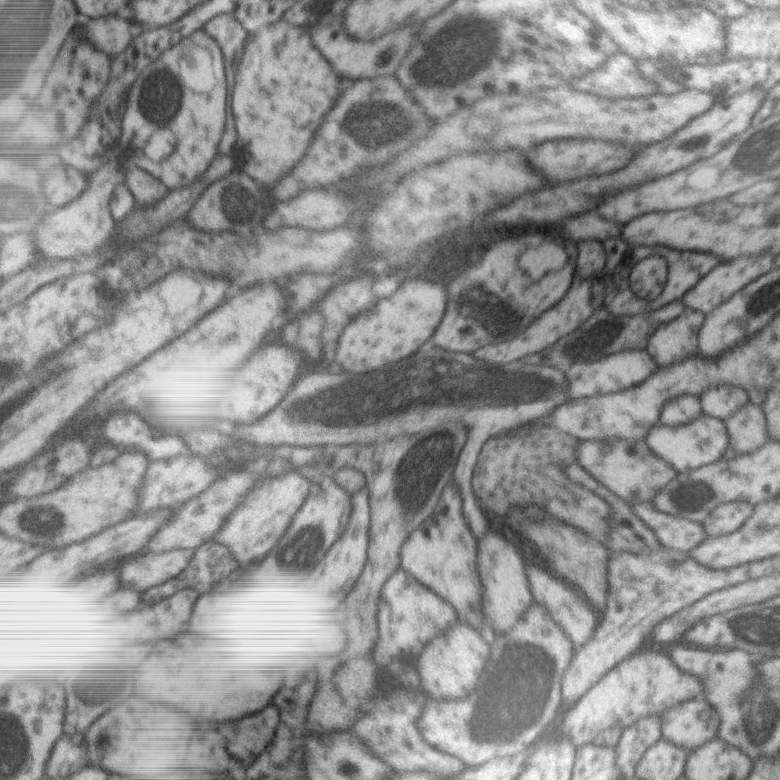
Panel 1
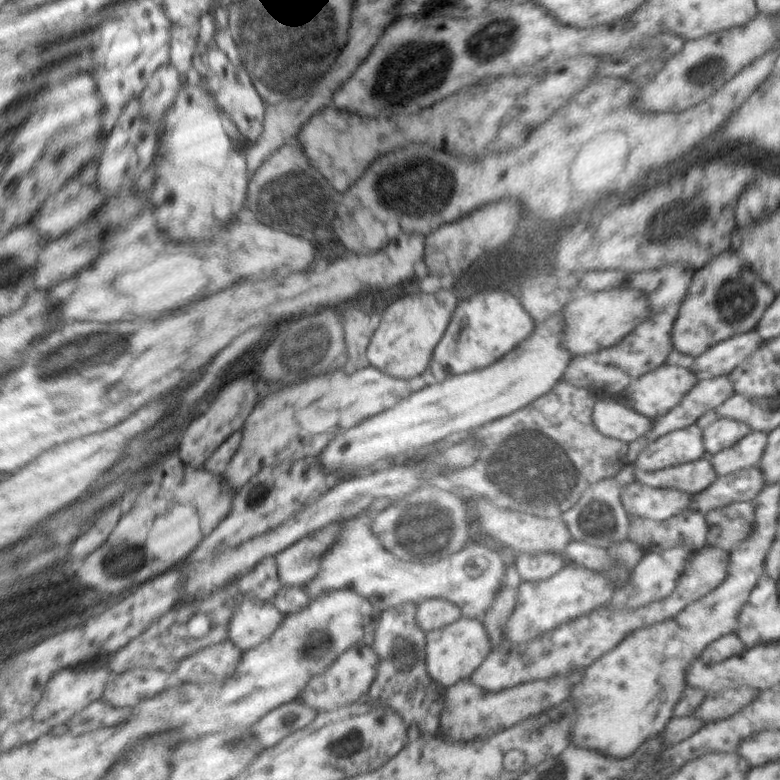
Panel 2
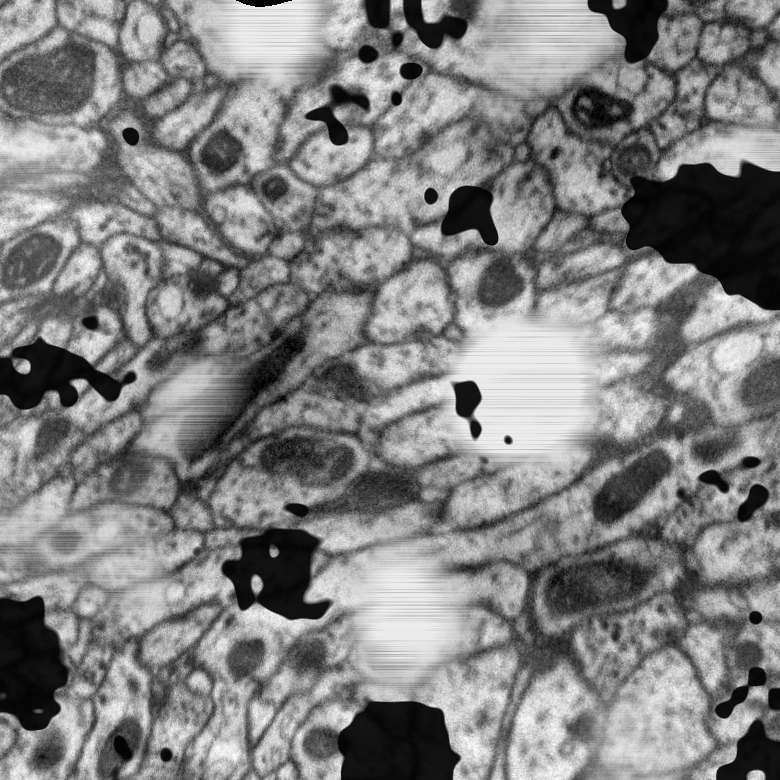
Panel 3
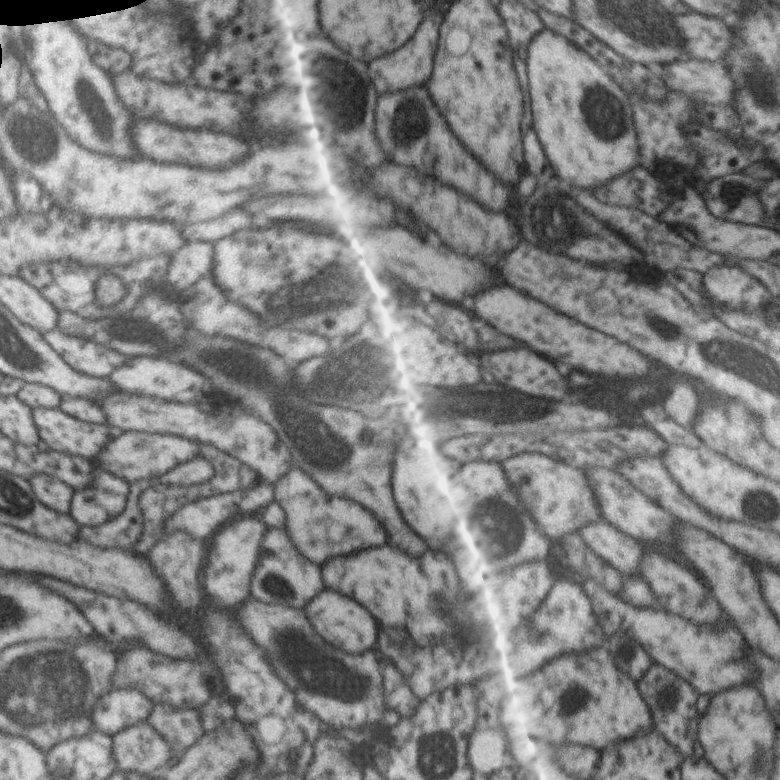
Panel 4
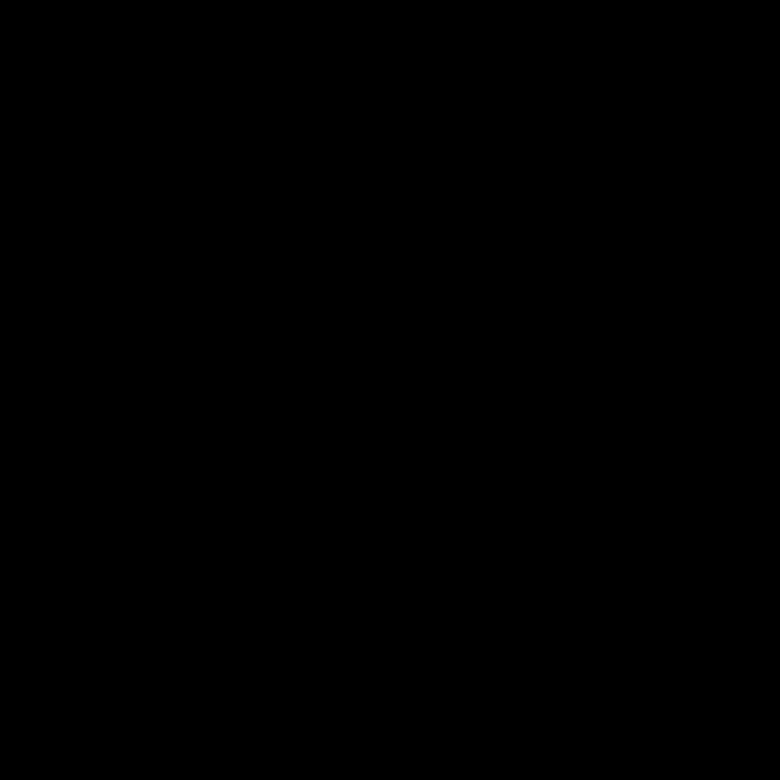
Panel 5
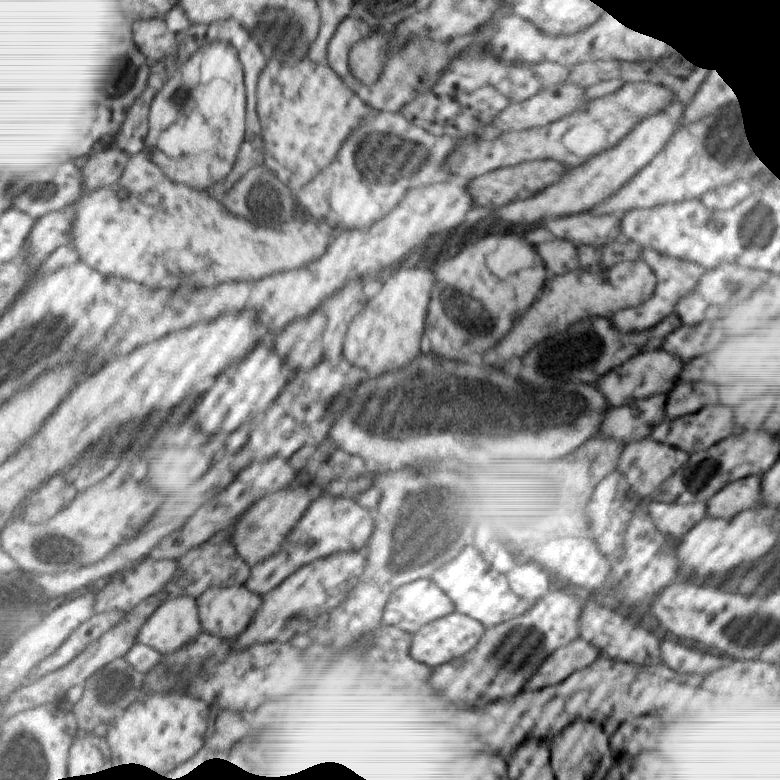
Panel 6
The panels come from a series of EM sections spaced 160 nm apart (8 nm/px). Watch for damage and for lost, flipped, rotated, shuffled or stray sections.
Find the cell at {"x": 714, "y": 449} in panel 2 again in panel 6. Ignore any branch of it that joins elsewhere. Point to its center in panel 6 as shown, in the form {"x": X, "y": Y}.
{"x": 748, "y": 416}

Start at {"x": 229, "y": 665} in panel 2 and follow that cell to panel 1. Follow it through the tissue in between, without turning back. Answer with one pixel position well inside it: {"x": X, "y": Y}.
{"x": 155, "y": 623}

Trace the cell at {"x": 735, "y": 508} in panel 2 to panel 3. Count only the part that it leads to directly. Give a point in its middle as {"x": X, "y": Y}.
{"x": 76, "y": 277}

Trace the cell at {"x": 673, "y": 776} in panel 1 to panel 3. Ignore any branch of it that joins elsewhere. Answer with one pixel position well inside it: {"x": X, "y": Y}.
{"x": 143, "y": 33}

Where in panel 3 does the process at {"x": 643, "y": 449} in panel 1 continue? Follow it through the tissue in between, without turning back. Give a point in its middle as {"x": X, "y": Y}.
{"x": 182, "y": 303}

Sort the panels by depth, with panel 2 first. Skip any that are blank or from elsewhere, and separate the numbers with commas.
2, 6, 1, 4, 3

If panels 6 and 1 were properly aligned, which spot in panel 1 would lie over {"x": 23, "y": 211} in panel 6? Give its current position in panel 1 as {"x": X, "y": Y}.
{"x": 14, "y": 225}

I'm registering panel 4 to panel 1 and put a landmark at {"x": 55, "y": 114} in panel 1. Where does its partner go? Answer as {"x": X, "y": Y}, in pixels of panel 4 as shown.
{"x": 722, "y": 145}

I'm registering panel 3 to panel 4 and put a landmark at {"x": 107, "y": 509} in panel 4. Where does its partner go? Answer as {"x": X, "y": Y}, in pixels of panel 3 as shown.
{"x": 130, "y": 246}

